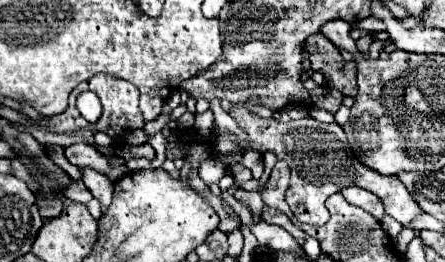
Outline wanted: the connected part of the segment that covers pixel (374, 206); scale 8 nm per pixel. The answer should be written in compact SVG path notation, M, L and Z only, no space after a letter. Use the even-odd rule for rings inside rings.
M345 188L345 190L341 190L341 194L345 196L345 200L347 200L349 204L355 204L355 206L367 210L367 212L373 214L377 220L383 218L383 214L385 214L383 202L381 202L377 196L373 196L373 192L365 192L365 190L361 190L361 188Z

